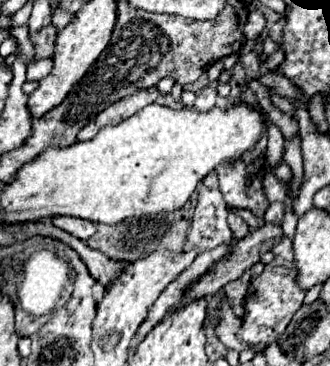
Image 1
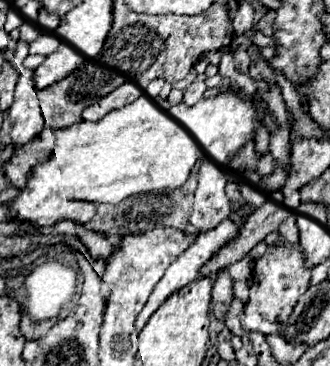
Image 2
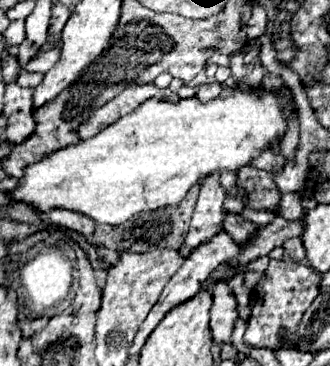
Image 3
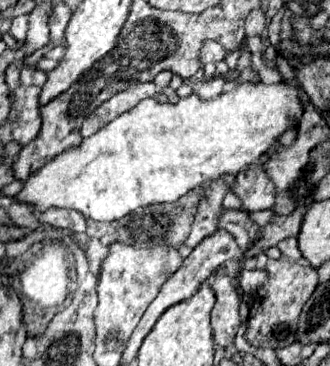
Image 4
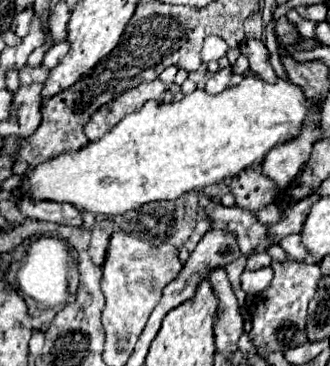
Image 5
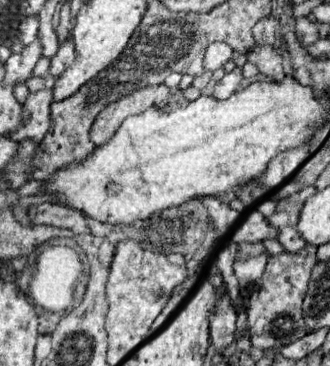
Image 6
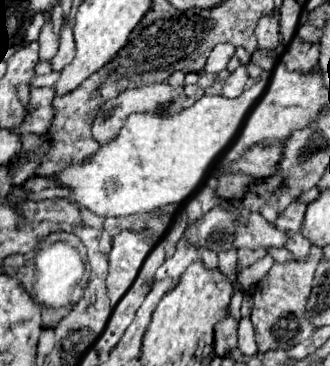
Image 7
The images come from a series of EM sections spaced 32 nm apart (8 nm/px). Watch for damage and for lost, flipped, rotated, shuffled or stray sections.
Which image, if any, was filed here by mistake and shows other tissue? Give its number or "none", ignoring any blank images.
none

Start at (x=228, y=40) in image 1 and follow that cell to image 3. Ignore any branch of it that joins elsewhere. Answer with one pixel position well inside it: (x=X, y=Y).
(x=147, y=43)

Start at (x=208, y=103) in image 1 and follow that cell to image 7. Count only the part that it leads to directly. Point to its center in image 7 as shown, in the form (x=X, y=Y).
(x=237, y=83)

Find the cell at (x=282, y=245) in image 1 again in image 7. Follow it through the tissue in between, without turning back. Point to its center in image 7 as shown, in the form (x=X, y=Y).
(x=296, y=243)

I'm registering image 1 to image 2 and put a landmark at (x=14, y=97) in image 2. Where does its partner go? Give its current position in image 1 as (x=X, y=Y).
(x=5, y=104)

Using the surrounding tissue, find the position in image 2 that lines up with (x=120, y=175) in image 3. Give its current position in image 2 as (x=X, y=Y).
(x=125, y=155)

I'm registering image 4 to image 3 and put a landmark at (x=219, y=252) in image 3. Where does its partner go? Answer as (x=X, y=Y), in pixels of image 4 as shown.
(x=219, y=253)

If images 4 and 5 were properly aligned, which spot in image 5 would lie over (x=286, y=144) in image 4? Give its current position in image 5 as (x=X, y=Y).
(x=290, y=142)

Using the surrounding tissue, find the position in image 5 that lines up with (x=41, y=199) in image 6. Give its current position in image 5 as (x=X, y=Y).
(x=27, y=191)

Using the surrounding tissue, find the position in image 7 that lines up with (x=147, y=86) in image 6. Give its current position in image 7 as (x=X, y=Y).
(x=147, y=84)

